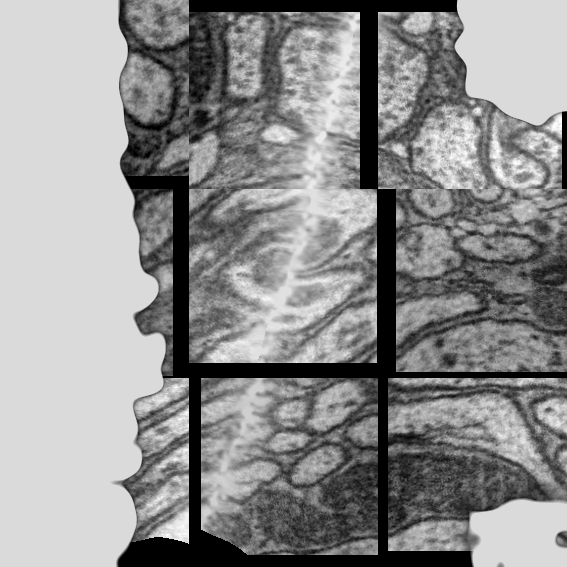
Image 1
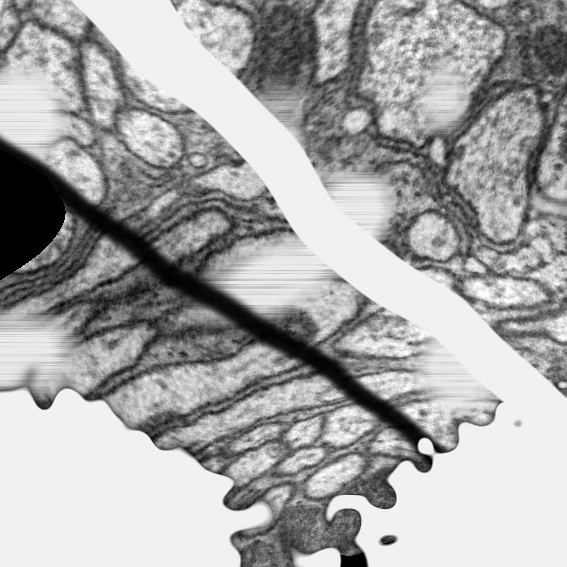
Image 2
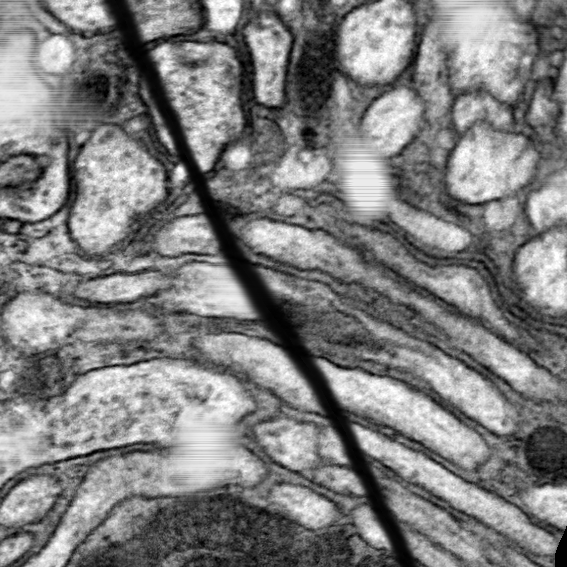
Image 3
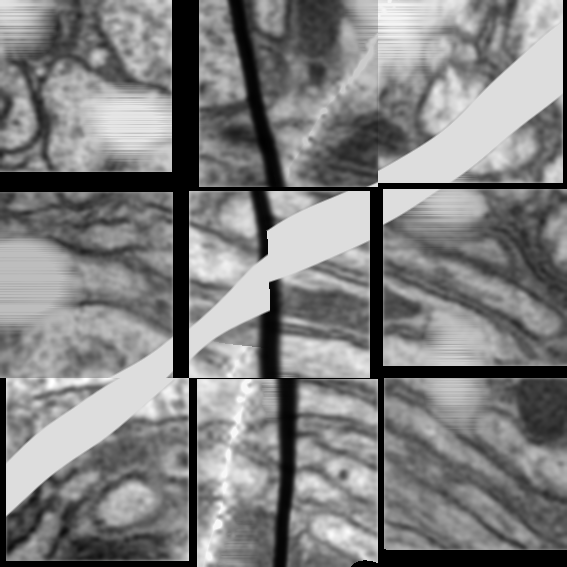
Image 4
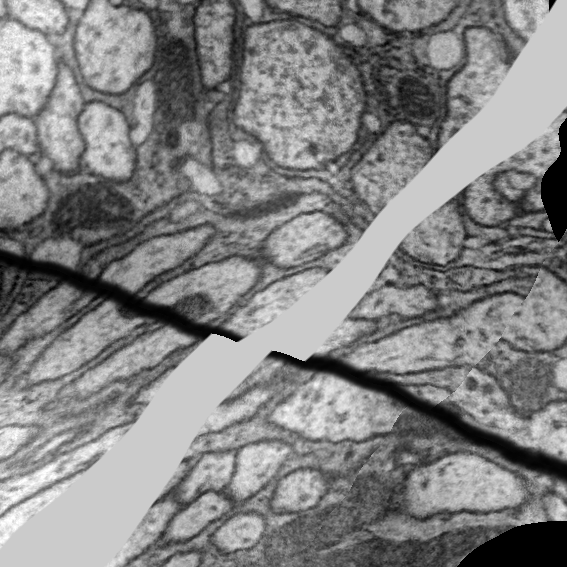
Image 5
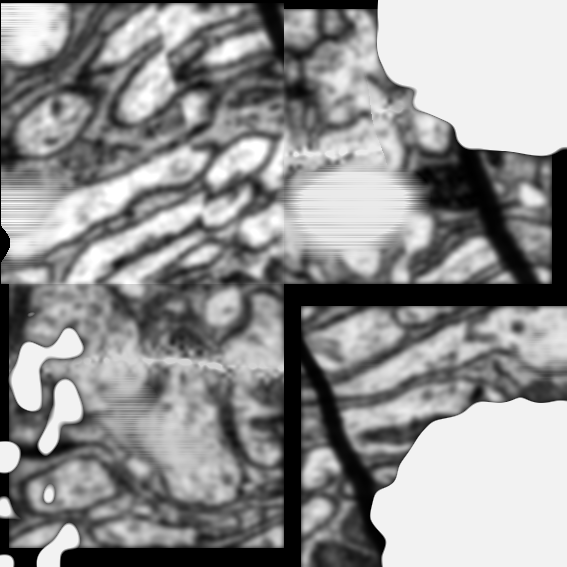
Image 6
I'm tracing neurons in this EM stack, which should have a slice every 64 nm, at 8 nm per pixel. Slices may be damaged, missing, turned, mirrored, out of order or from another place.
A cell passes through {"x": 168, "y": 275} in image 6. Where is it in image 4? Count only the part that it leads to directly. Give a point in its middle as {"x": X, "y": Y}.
{"x": 306, "y": 484}

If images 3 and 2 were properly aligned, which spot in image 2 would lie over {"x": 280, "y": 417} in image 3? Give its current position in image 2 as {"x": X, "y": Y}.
{"x": 350, "y": 409}

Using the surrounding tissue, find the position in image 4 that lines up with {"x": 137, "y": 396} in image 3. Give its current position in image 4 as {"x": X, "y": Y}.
{"x": 84, "y": 339}

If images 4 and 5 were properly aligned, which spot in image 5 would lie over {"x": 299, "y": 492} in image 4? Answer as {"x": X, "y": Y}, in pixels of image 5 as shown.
{"x": 220, "y": 507}

